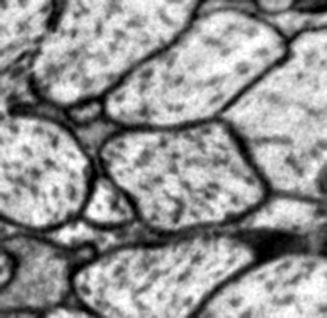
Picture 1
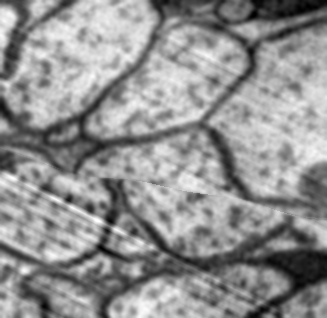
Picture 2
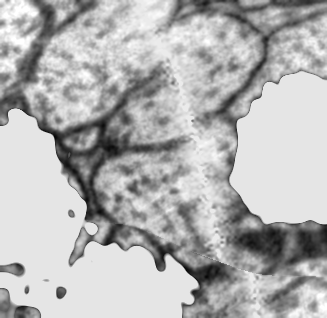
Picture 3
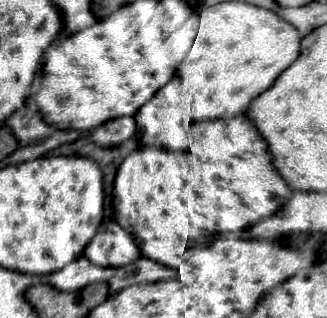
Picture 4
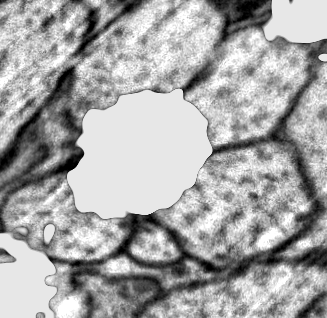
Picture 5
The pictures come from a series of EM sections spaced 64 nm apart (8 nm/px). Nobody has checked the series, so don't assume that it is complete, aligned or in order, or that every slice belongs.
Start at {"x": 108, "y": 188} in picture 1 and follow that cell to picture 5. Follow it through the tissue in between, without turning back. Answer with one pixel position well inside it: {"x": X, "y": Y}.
{"x": 155, "y": 245}

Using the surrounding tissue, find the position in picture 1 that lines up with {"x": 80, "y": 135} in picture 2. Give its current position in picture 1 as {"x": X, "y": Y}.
{"x": 105, "y": 114}

